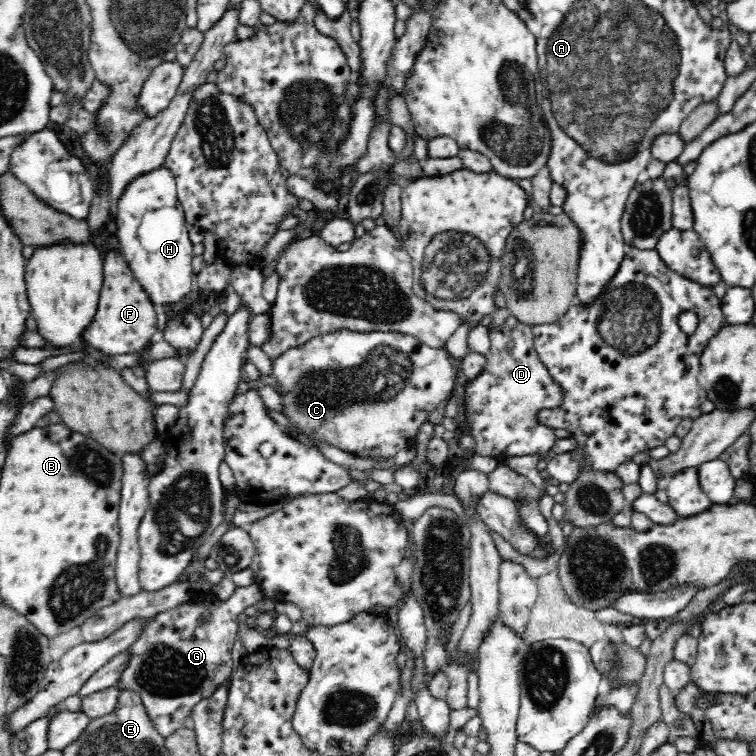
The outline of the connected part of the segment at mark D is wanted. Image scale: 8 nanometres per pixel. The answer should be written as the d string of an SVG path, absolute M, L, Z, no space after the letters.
M510 315L497 330L489 330L492 347L486 357L486 368L465 386L466 425L463 430L473 436L475 452L492 456L498 463L508 456L544 454L557 440L554 428L540 423L538 412L562 402L562 389L552 380L534 349L531 326Z

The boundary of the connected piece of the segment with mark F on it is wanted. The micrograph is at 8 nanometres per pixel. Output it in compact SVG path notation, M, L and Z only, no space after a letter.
M121 249L110 250L103 262L103 285L91 323L82 331L81 340L108 356L139 352L156 332L157 310L143 286L134 278Z

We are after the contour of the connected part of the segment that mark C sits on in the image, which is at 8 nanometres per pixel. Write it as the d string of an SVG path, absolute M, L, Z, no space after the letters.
M342 329L337 330L336 333L317 337L305 346L286 350L278 358L273 359L272 362L272 377L276 382L280 382L284 388L284 393L280 394L283 404L283 409L280 412L290 419L292 426L295 428L293 433L287 430L286 433L290 435L294 434L293 437L295 439L301 440L309 447L317 447L316 442L320 440L354 454L354 456L360 456L362 458L366 455L384 457L384 460L391 462L399 450L412 444L412 440L418 434L420 426L424 422L428 422L430 412L436 410L440 404L444 404L448 398L451 398L452 388L454 388L454 382L456 382L456 368L454 368L455 364L452 364L453 360L444 347L430 347L407 334L394 332L384 334L382 331L352 332L348 329Z

